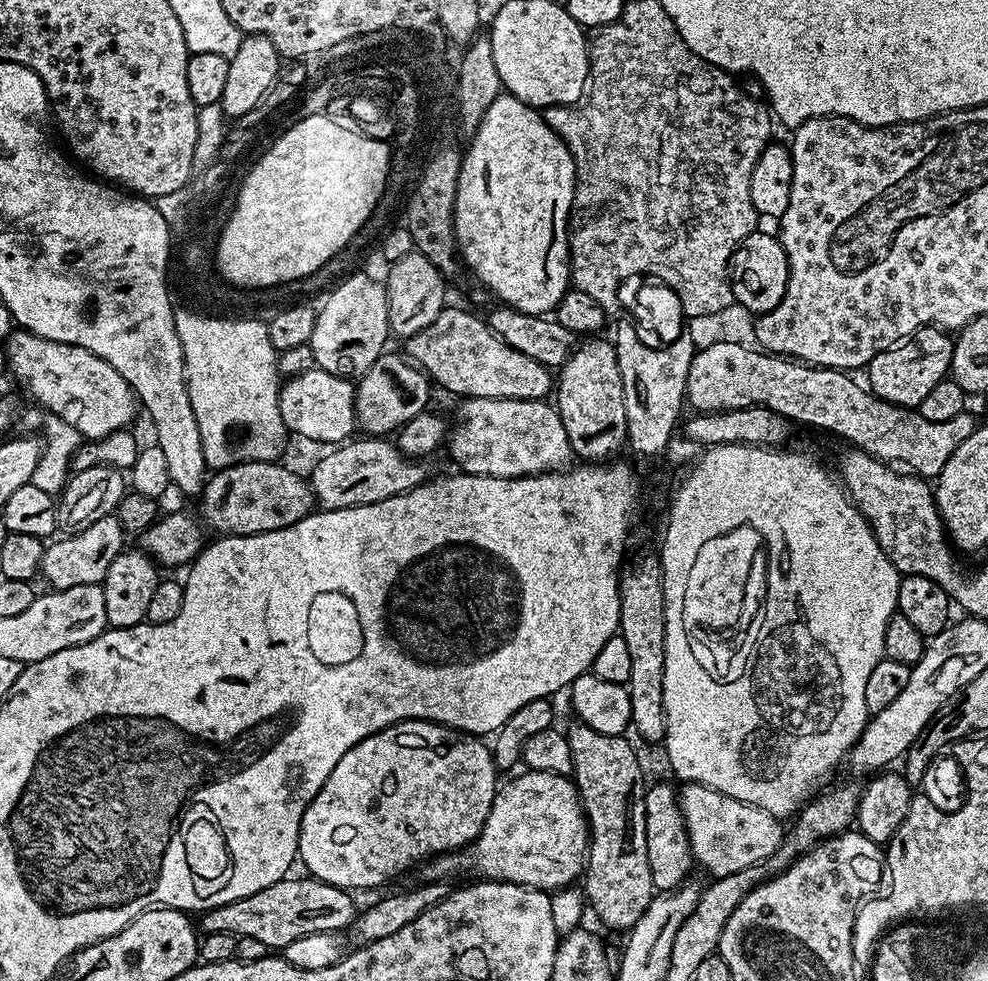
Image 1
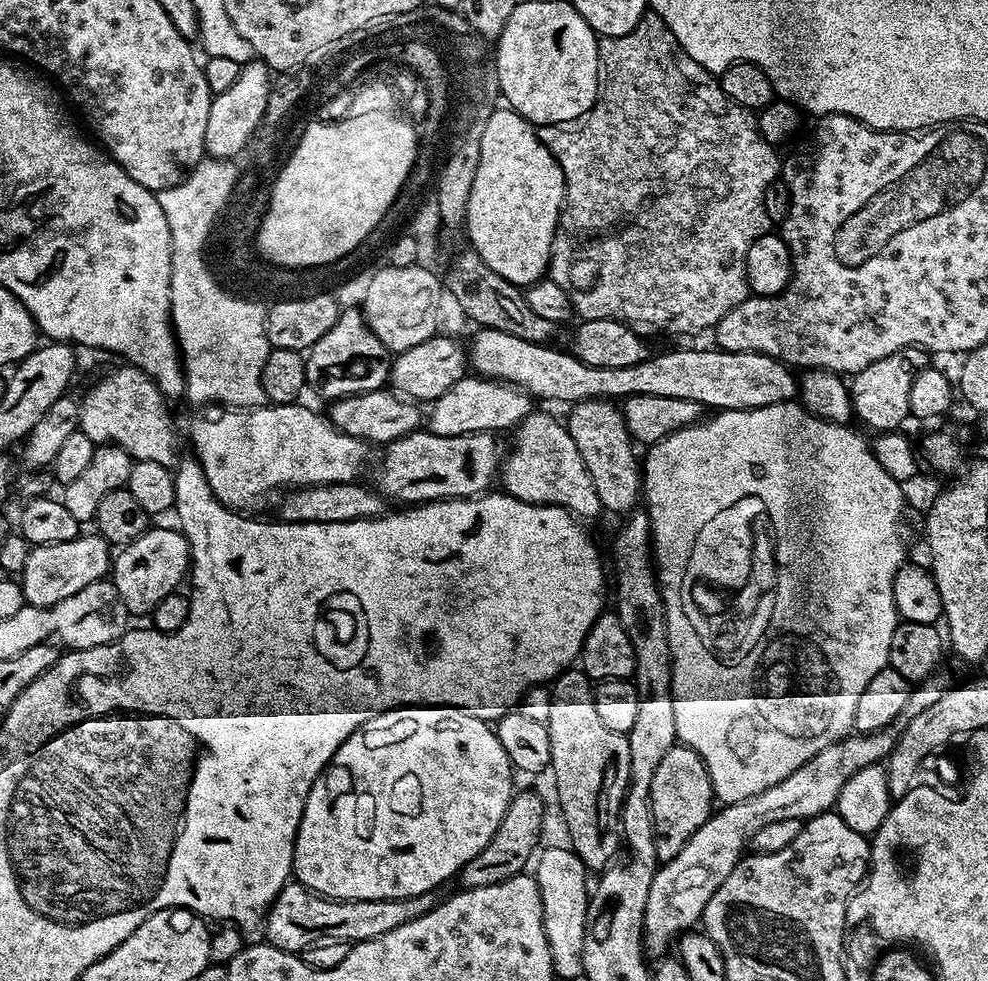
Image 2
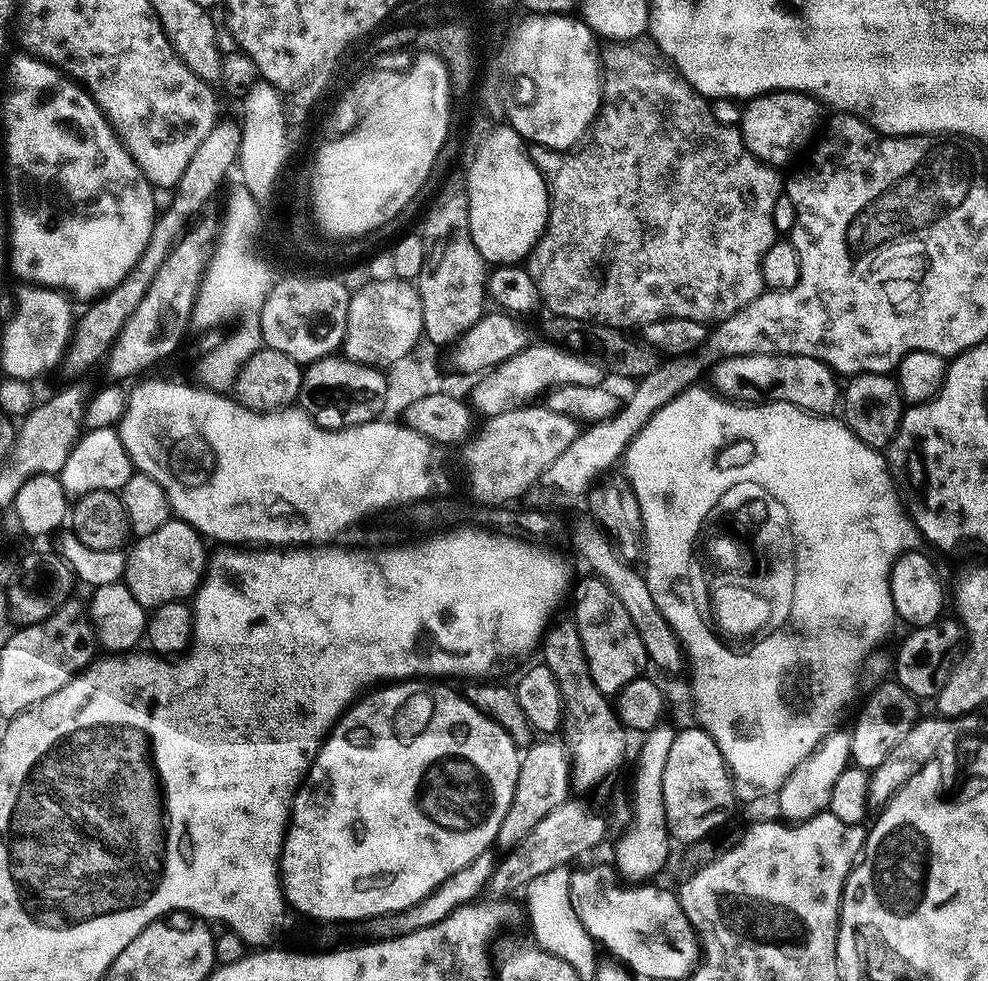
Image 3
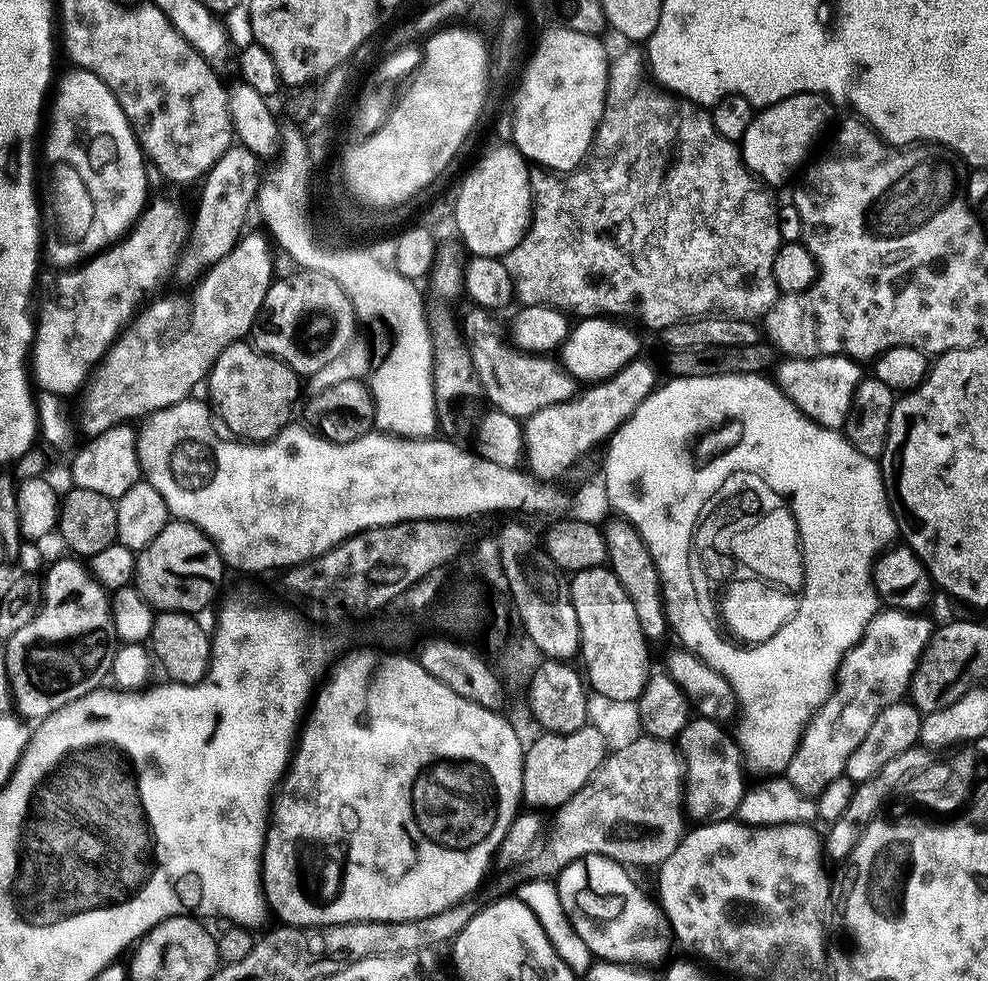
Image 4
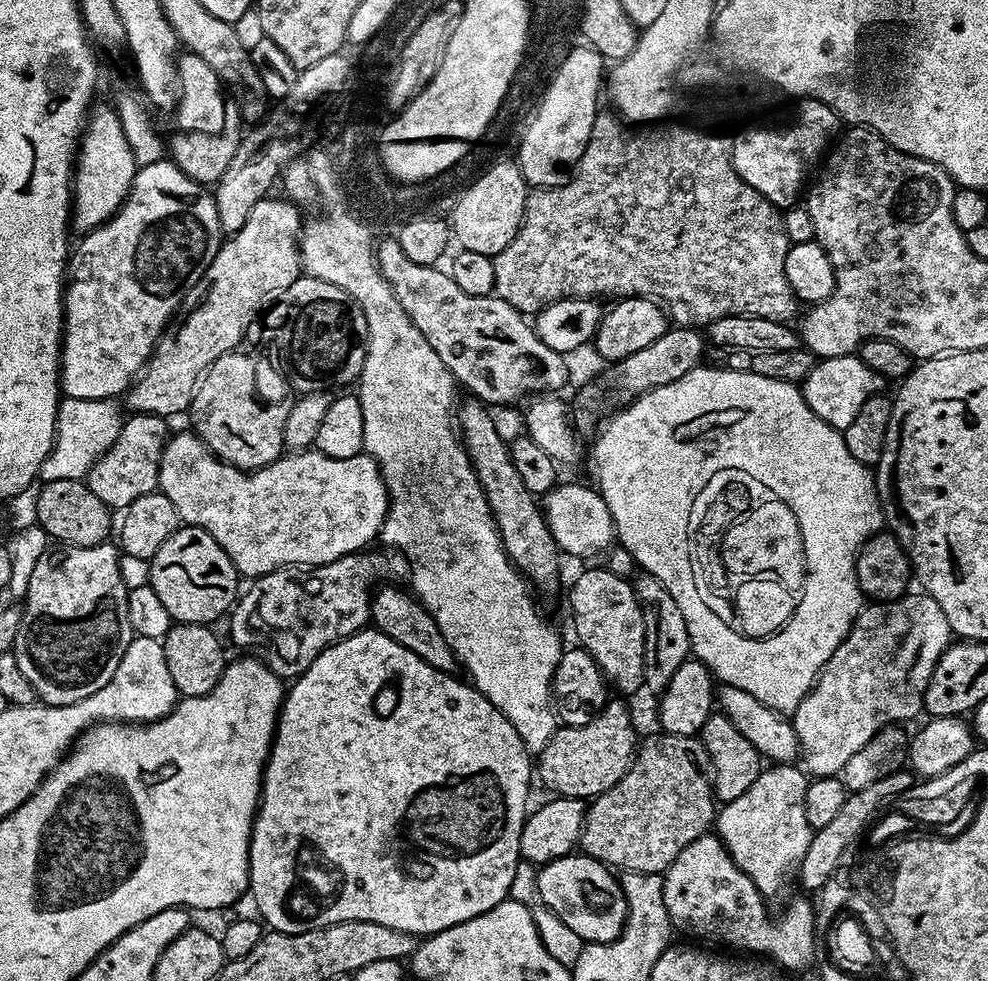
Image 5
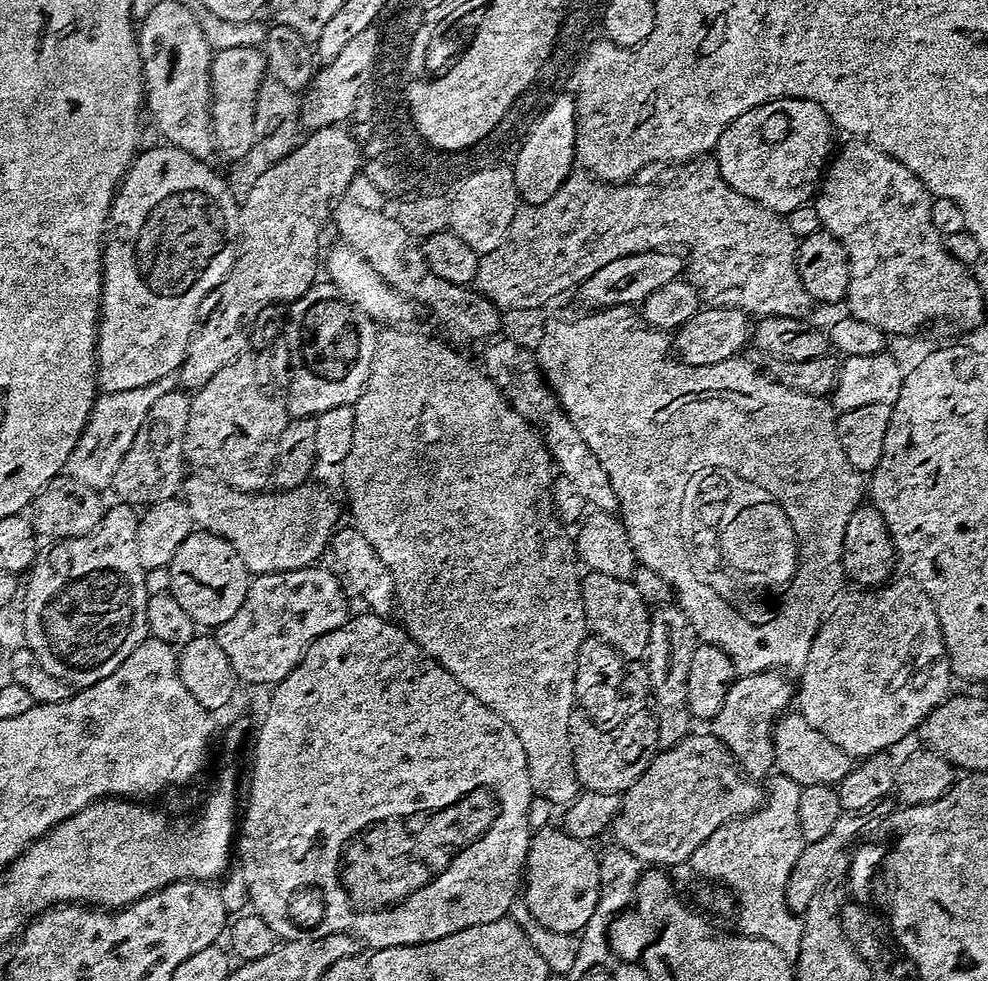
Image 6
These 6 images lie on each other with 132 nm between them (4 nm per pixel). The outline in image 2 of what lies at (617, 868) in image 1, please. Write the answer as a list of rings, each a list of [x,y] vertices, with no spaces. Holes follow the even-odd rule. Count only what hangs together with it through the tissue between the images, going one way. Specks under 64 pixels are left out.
[[[564,688],[560,696],[558,692],[550,706],[550,718],[546,723],[550,734],[552,759],[550,773],[552,772],[552,780],[556,783],[556,800],[560,803],[560,812],[564,815],[565,826],[568,827],[567,843],[578,854],[585,868],[603,870],[621,855],[624,843],[624,823],[620,821],[620,813],[624,806],[624,795],[628,793],[630,742],[625,733],[609,730],[602,723],[598,710],[594,710],[592,696],[584,696],[580,688]]]

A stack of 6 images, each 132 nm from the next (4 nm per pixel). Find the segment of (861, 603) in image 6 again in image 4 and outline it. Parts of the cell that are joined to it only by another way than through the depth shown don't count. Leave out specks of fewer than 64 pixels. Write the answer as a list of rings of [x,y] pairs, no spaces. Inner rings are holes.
[[[889,607],[877,611],[876,617],[869,622],[867,630],[864,631],[864,637],[844,655],[844,660],[836,671],[835,685],[826,702],[813,714],[811,722],[804,727],[800,744],[786,769],[786,777],[795,790],[804,796],[817,798],[835,779],[844,776],[846,762],[850,754],[858,750],[858,742],[862,742],[866,730],[870,730],[870,722],[874,722],[876,715],[887,704],[895,704],[905,699],[912,671],[920,659],[924,643],[931,638],[933,631],[934,624],[931,624],[924,614],[901,612],[899,608]]]

